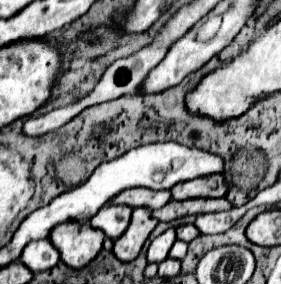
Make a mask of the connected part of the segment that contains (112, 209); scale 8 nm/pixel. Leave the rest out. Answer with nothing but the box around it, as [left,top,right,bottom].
[90,204,132,240]

